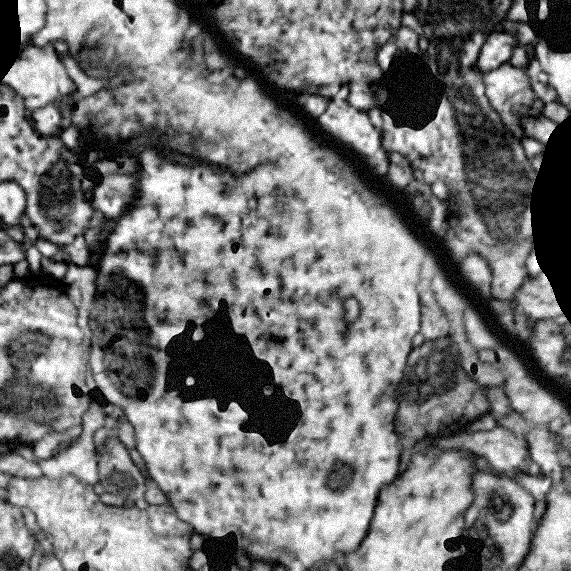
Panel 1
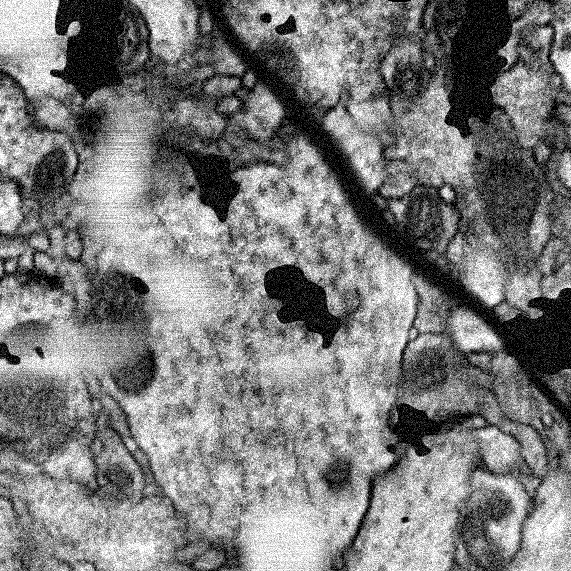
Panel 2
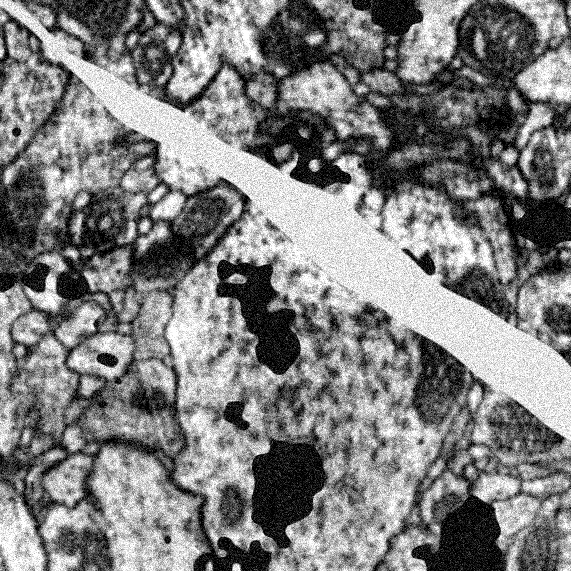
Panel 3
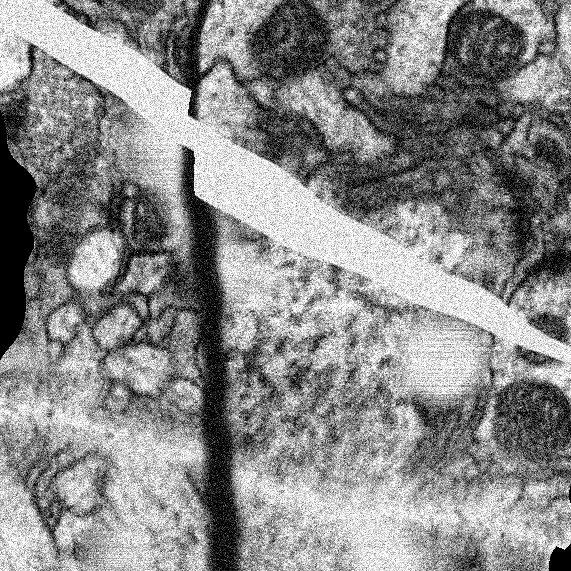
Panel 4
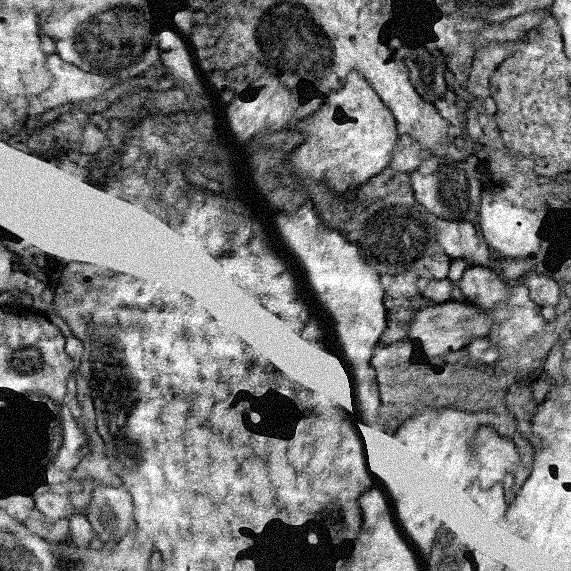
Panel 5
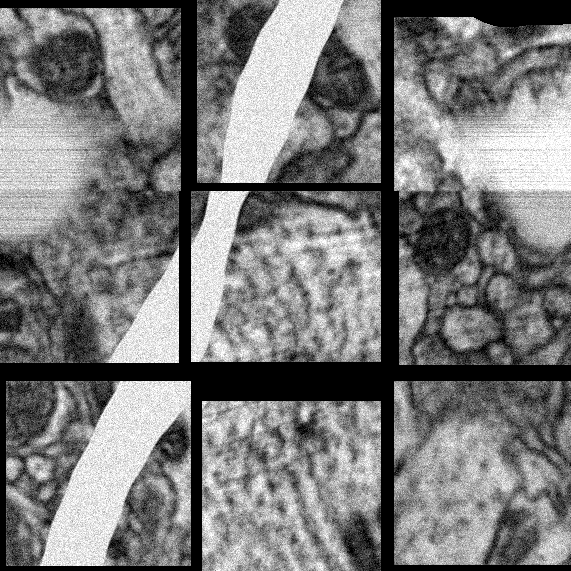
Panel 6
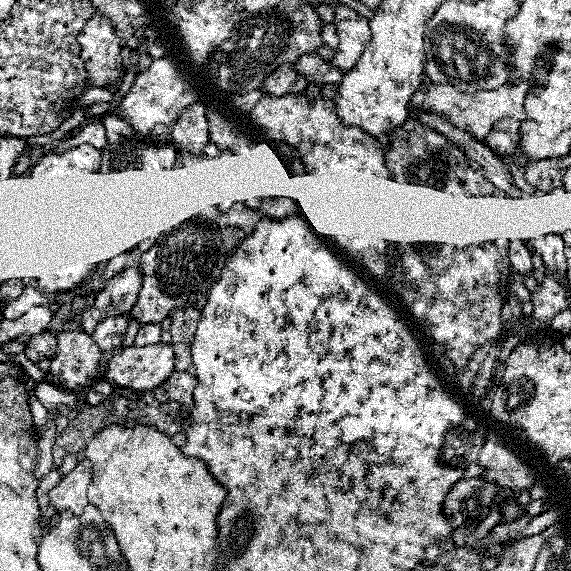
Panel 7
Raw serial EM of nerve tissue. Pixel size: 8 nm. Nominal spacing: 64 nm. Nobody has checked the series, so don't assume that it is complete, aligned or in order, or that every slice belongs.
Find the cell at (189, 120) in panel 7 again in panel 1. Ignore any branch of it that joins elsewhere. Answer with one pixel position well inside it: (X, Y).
(400, 175)

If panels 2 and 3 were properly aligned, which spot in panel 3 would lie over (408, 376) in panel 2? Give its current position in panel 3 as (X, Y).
(170, 402)

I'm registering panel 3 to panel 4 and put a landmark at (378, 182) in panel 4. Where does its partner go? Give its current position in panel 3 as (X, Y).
(393, 174)

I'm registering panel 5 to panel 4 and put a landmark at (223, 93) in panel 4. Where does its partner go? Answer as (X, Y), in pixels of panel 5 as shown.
(351, 102)

